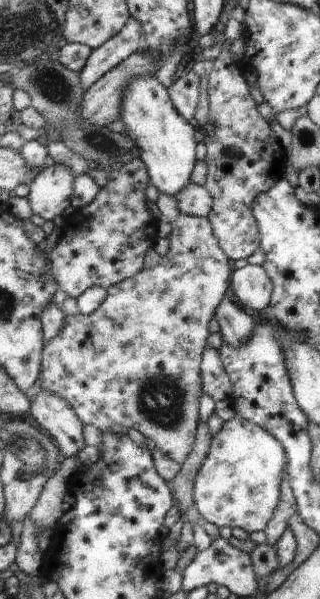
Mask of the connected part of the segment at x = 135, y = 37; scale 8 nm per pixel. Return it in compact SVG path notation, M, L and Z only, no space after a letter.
M132 17L129 24L105 46L94 50L85 70L81 72L83 90L89 92L105 75L115 70L132 54L139 53L139 48L147 48L148 42L143 23Z

